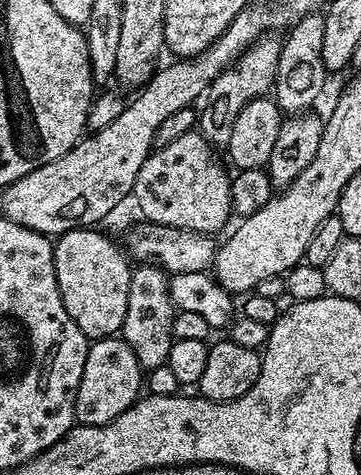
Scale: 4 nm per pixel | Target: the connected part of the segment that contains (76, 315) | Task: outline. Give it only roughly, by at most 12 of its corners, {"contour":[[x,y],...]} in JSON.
{"contour":[[102,230],[57,237],[64,310],[90,342],[121,333],[132,271]]}

